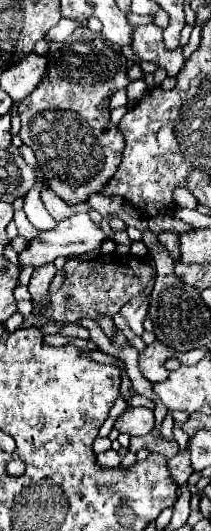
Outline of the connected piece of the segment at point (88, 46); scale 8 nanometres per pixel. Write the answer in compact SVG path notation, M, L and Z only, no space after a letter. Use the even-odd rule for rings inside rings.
M78 27L64 43L50 43L50 53L48 53L48 77L26 97L26 99L22 99L20 101L20 105L18 105L18 113L20 113L20 119L22 119L22 129L20 129L20 139L26 143L26 145L30 145L32 147L32 151L34 151L34 155L36 155L36 161L38 161L38 169L40 169L40 173L46 177L46 179L50 179L50 187L52 187L52 191L58 195L58 197L62 197L66 203L84 203L86 199L88 199L88 195L90 193L96 193L96 191L100 191L102 187L104 187L104 183L114 175L114 171L116 171L116 167L118 167L118 159L122 157L122 147L124 147L124 139L122 139L122 133L110 123L110 113L108 113L108 109L106 109L106 105L108 105L108 99L110 99L110 95L116 91L116 87L126 87L128 83L130 83L130 79L126 77L126 57L122 55L122 51L120 51L120 45L116 45L116 43L110 43L100 31L90 31L88 27ZM106 161L108 161L108 169L106 171L102 171L102 167L106 165Z

